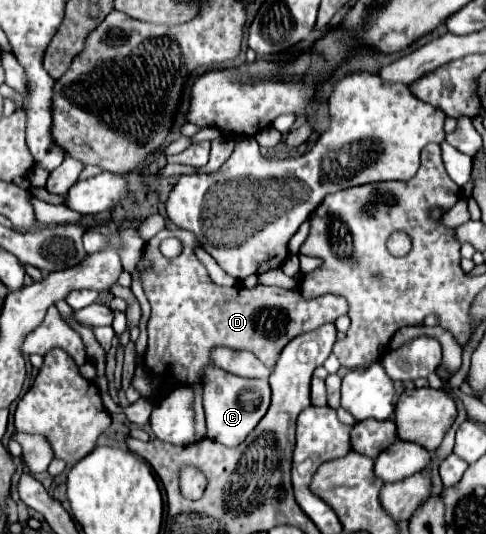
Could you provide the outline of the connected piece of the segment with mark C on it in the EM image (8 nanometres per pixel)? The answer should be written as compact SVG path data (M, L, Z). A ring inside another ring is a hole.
M205 367L203 375L203 409L207 417L207 437L227 447L237 447L255 429L261 417L267 413L271 401L271 389L265 379L245 379L231 373L223 373L217 367Z

